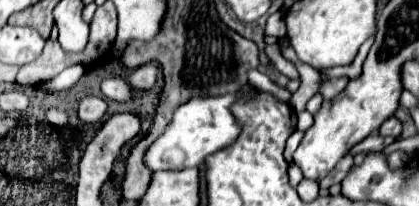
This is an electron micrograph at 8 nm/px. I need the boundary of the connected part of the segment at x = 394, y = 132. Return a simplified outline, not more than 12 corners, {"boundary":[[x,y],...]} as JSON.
{"boundary":[[396,117],[382,123],[378,131],[382,137],[398,137],[402,123]]}

